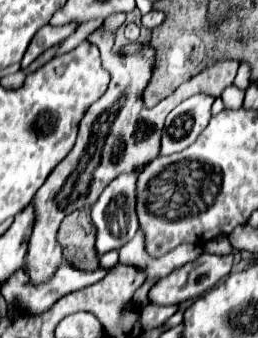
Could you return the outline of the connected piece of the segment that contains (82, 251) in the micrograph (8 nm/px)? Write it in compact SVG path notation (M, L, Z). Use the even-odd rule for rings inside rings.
M109 17L103 23L105 31L95 31L93 35L89 35L89 41L97 43L97 47L101 49L101 65L111 75L109 87L87 109L85 117L81 119L79 137L71 153L53 169L49 179L43 183L43 187L37 191L37 195L31 201L35 209L35 223L33 223L33 233L27 241L27 255L25 255L23 269L29 273L29 279L35 285L41 281L47 281L56 272L63 259L69 261L69 265L73 265L75 269L85 269L85 271L99 269L99 259L93 247L95 229L93 229L91 217L89 213L71 213L71 211L79 207L95 205L97 197L119 173L131 173L135 167L141 167L159 155L161 129L167 113L173 107L177 107L181 101L197 93L209 93L211 97L221 97L223 89L231 87L237 75L237 67L239 67L237 61L229 61L229 59L217 61L215 65L195 75L191 81L183 83L171 97L165 97L153 109L145 109L141 103L141 93L151 75L153 49L143 49L137 55L113 53L113 49L109 49L109 37L113 37L115 29L121 23L123 19ZM73 171L75 171L75 185L73 185Z

